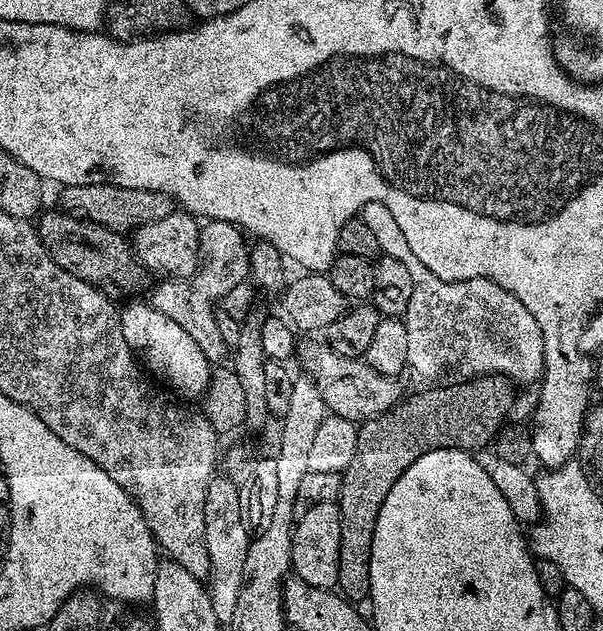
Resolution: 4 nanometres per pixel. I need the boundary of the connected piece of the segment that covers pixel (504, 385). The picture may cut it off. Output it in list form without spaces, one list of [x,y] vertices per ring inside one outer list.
[[[483,374],[476,378],[468,378],[465,380],[454,380],[451,386],[438,386],[435,390],[426,390],[423,394],[414,394],[403,397],[401,402],[398,402],[388,412],[384,412],[375,418],[369,418],[368,421],[361,423],[357,427],[358,439],[356,440],[355,455],[352,456],[351,464],[342,471],[342,491],[338,497],[338,511],[342,519],[340,520],[340,572],[338,573],[337,589],[340,591],[343,598],[355,603],[362,604],[370,597],[370,561],[372,560],[372,538],[376,532],[376,520],[380,516],[380,508],[384,504],[384,500],[388,500],[388,492],[392,488],[392,484],[396,484],[396,480],[400,480],[400,476],[408,468],[412,468],[412,464],[416,464],[416,460],[420,460],[420,456],[424,456],[424,452],[432,452],[440,448],[448,448],[449,450],[465,450],[467,452],[477,452],[483,448],[489,447],[494,441],[494,437],[498,435],[500,427],[505,426],[509,416],[509,409],[516,397],[515,383],[511,382],[505,374]]]

